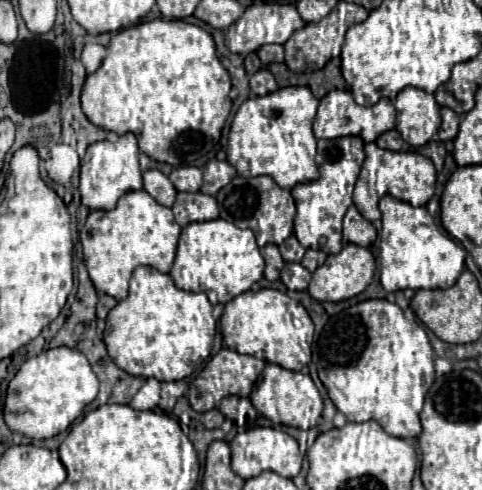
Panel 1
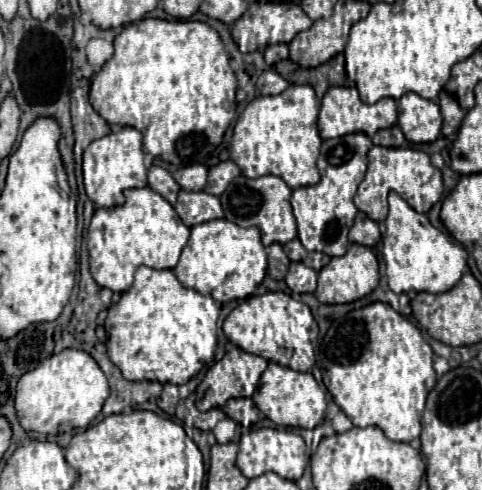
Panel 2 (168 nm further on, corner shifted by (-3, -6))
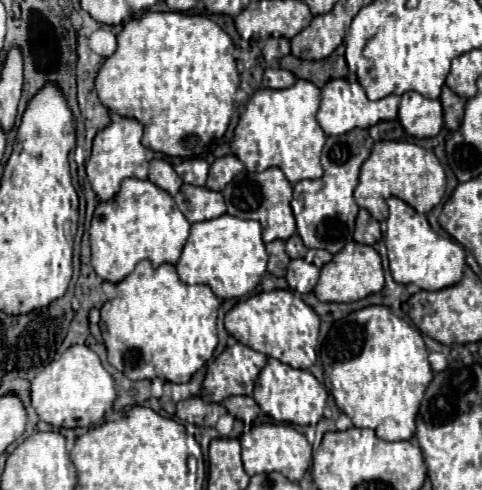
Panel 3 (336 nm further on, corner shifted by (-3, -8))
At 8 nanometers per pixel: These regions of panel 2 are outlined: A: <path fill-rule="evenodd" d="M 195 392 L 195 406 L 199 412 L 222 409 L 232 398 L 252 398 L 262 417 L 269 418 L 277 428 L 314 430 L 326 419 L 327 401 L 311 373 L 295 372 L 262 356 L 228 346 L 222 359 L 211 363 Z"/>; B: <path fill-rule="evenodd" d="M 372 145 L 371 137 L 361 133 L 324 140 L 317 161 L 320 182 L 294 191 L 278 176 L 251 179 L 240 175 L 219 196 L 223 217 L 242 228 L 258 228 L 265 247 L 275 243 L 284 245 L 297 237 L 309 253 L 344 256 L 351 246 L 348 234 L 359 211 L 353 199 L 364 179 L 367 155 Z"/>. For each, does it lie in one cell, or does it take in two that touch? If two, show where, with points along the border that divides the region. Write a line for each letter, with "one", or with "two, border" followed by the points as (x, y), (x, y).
A: two, border (269, 362), (259, 377), (259, 382), (251, 397)
B: two, border (293, 191), (290, 197), (290, 204), (296, 221), (297, 236)

